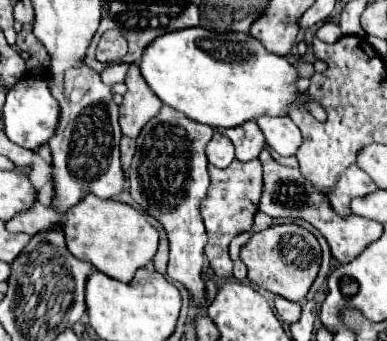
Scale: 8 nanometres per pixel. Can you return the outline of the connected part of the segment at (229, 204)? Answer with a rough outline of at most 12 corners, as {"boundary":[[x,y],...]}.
{"boundary":[[258,160],[208,166],[204,254],[232,278],[228,244],[250,232],[262,194]]}

